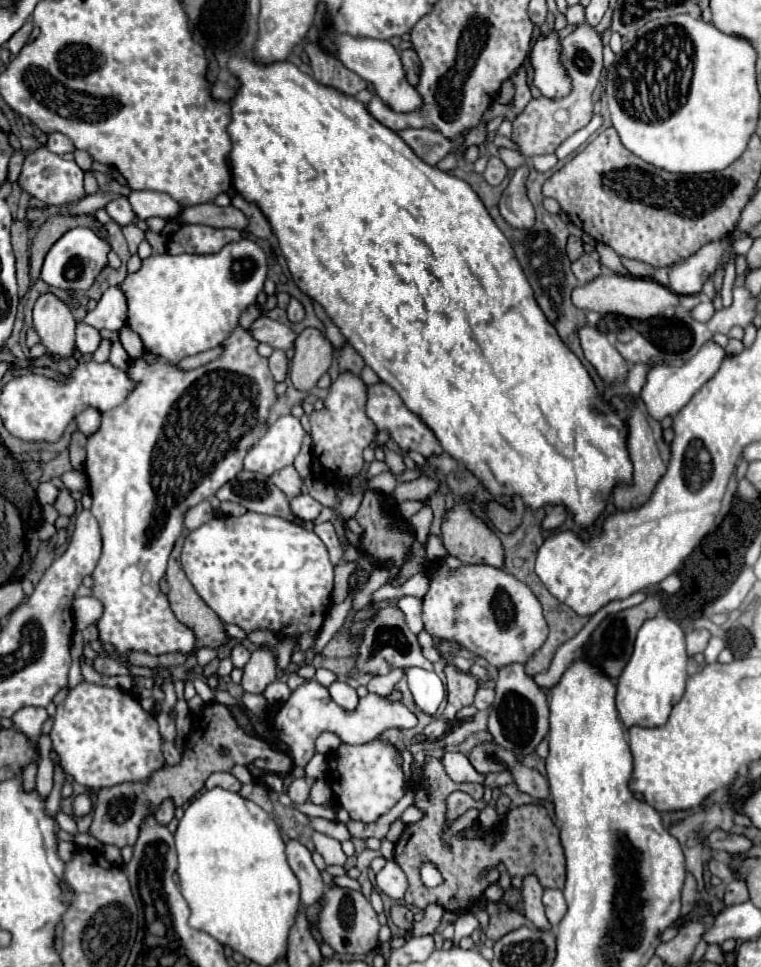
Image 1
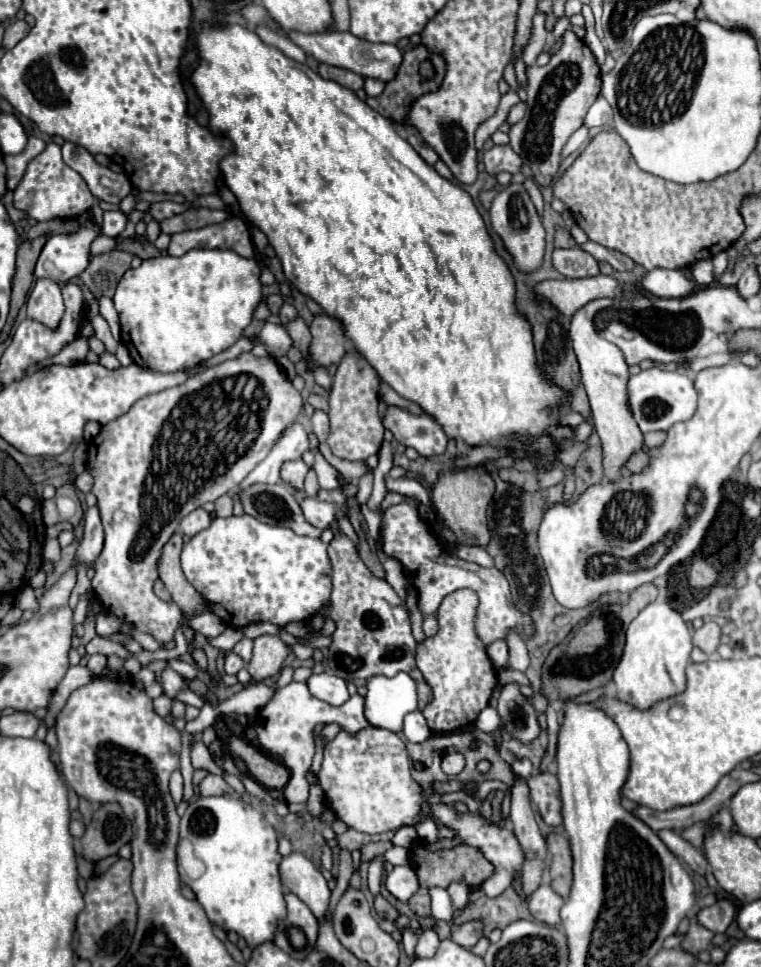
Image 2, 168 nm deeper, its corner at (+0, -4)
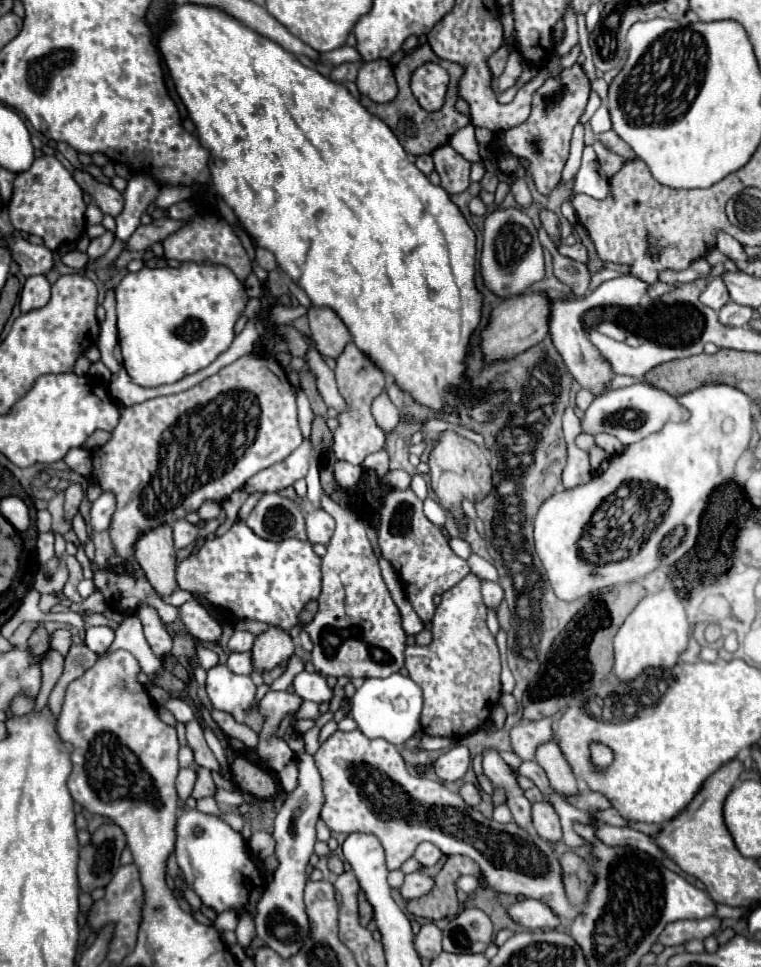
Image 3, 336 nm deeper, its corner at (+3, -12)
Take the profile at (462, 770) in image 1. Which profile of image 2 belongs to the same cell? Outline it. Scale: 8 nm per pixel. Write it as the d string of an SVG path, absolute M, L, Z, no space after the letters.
M448 753L442 759L442 771L446 775L450 775L450 777L458 775L464 769L464 765L466 765L466 761L464 761L464 755L462 753Z

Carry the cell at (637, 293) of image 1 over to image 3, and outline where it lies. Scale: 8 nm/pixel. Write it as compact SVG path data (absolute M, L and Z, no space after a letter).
M523 293L511 299L497 301L491 311L489 327L481 335L481 347L487 359L509 359L529 347L537 345L549 335L549 317L551 317L551 297L547 293Z

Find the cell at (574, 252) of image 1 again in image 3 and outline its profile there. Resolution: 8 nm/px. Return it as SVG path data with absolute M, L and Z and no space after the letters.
M543 209L539 213L539 217L541 217L541 223L543 223L547 235L551 237L551 241L559 247L561 245L561 233L559 233L559 219L557 219L557 215L551 213L551 211L547 211L547 209Z

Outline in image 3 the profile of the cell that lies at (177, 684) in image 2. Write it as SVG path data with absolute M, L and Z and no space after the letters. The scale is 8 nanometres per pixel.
M141 607L141 611L137 611L137 617L143 623L145 639L151 647L151 651L155 653L155 657L163 659L165 655L169 655L171 653L171 635L157 619L157 613L151 607Z

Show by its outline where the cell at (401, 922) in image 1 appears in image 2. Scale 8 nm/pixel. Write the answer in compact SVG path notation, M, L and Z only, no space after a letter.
M376 895L374 909L376 909L376 915L382 917L382 919L396 919L398 917L398 911L382 895Z

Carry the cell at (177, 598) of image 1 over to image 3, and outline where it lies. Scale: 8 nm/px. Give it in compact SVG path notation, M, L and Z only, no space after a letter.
M159 527L153 529L149 535L141 535L141 539L137 541L135 557L159 595L169 597L175 593L177 559L171 527Z

